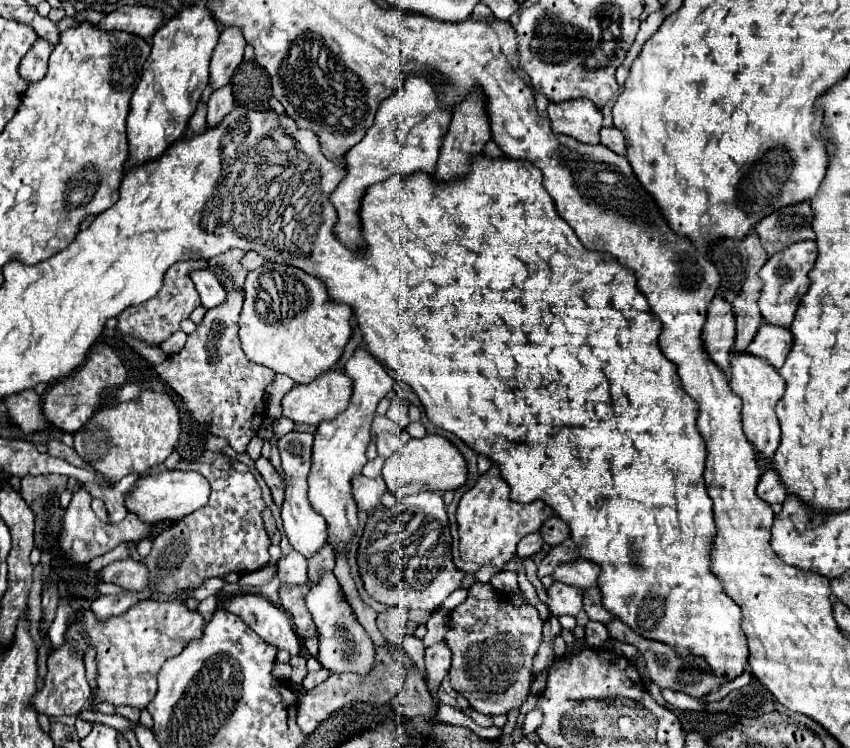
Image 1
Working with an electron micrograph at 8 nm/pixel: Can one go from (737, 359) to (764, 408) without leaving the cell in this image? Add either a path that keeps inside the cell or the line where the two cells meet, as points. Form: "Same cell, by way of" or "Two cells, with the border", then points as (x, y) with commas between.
Same cell, by way of (752, 399)

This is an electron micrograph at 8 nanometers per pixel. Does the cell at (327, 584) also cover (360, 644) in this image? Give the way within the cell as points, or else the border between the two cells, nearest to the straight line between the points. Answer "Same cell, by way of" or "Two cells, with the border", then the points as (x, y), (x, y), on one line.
Same cell, by way of (339, 616)

